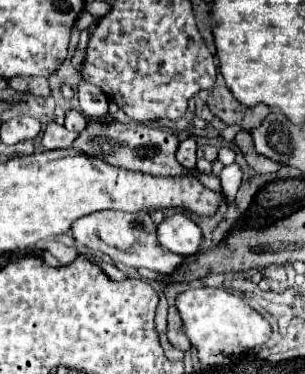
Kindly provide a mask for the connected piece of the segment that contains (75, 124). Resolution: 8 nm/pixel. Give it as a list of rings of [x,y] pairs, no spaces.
[[[68,110],[68,114],[66,114],[66,122],[64,122],[64,126],[68,128],[68,130],[74,130],[74,132],[82,132],[84,128],[86,128],[86,116],[82,114],[82,112],[74,112],[74,110]]]

